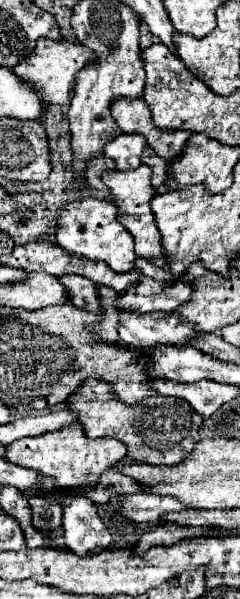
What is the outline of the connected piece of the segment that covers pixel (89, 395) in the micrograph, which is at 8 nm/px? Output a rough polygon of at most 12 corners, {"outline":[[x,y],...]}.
{"outline":[[89,378],[65,400],[89,438],[129,460],[183,462],[203,418],[189,402],[147,398],[143,416]]}

